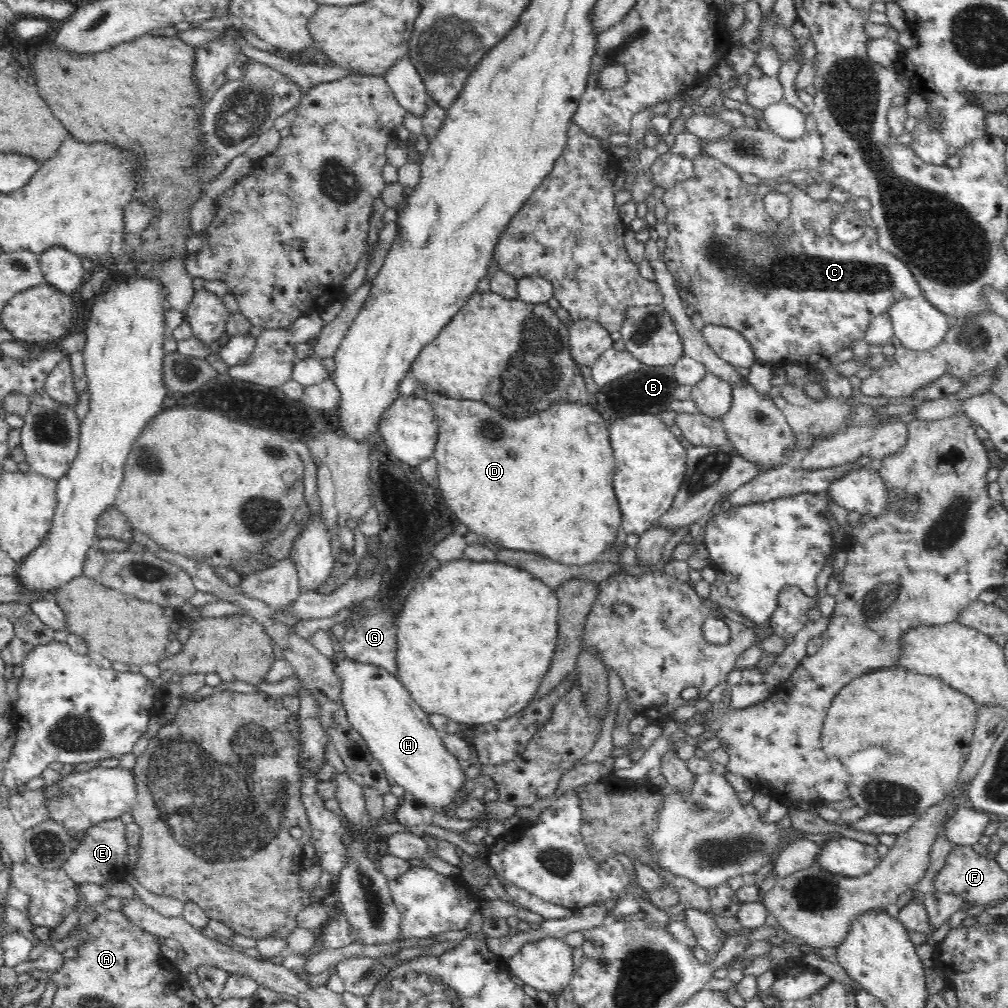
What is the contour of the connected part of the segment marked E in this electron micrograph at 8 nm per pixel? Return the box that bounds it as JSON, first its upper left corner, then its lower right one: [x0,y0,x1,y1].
[62,818,128,885]

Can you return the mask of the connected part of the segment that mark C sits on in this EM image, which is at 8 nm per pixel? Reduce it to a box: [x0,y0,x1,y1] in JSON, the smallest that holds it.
[663,150,924,369]

